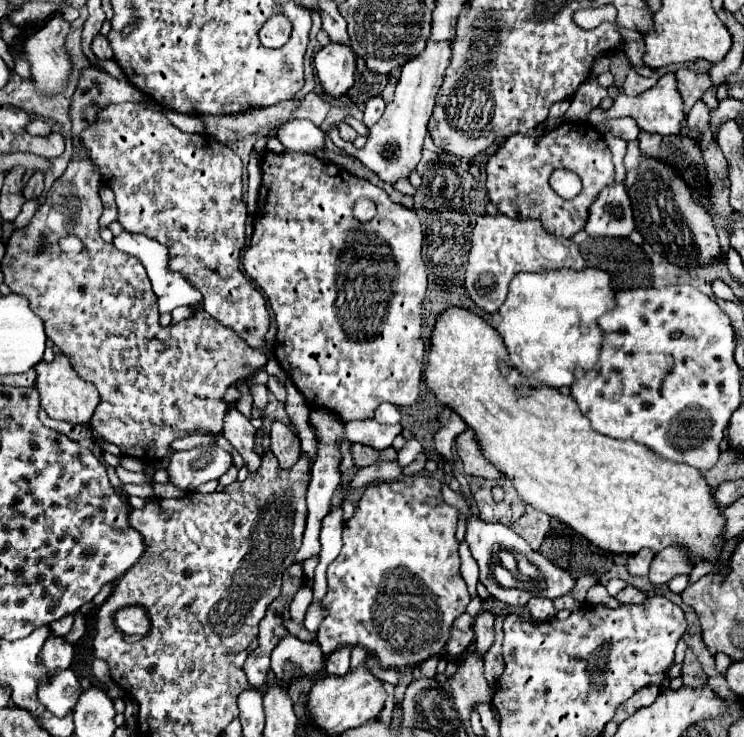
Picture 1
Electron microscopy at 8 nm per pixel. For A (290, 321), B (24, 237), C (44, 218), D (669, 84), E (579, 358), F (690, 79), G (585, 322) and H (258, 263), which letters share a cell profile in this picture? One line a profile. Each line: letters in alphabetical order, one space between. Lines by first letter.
A H
B C
D
E G
F

